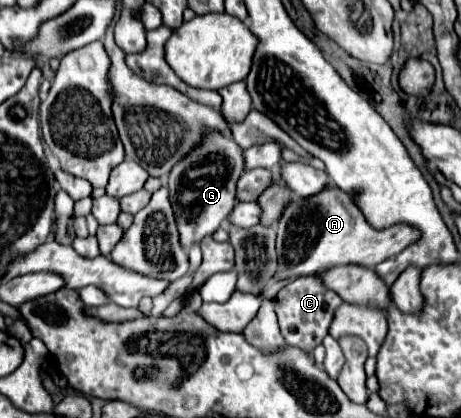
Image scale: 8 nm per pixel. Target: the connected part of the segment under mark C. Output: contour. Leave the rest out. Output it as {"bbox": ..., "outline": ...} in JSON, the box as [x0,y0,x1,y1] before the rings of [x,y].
{"bbox":[275,275,343,353],"outline":[[[301,275],[301,277],[293,279],[275,297],[275,313],[277,313],[279,327],[281,327],[285,341],[289,345],[305,349],[307,353],[313,353],[313,349],[325,339],[333,313],[341,303],[343,303],[343,299],[335,291],[323,287],[321,279],[317,279],[313,275],[309,275],[309,277]]]}

